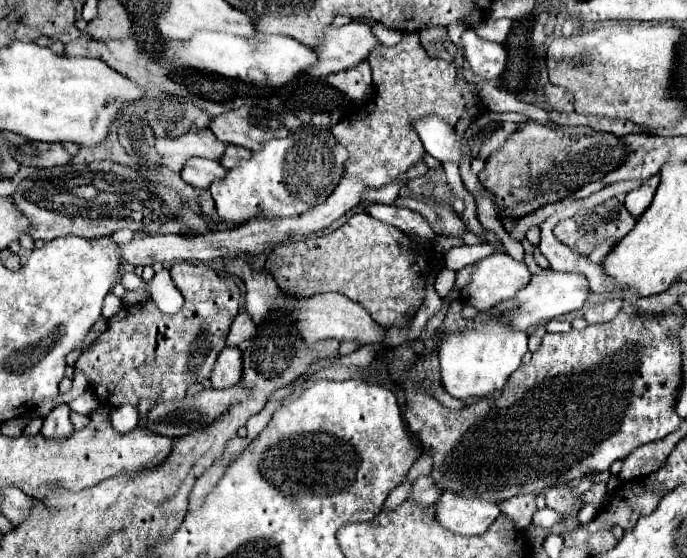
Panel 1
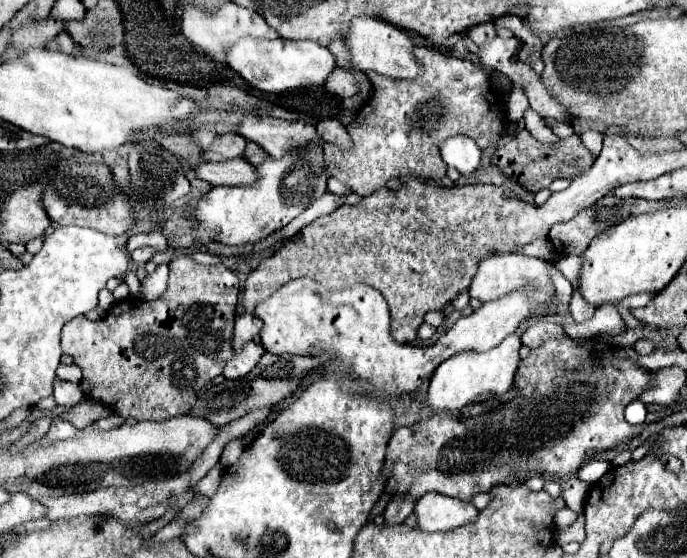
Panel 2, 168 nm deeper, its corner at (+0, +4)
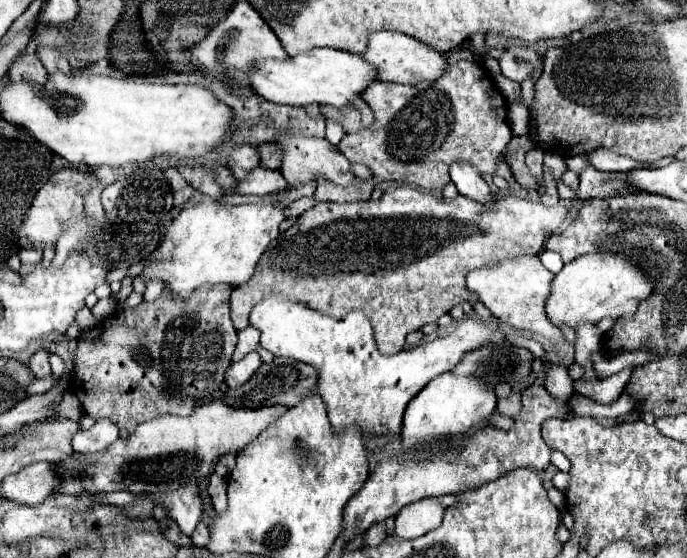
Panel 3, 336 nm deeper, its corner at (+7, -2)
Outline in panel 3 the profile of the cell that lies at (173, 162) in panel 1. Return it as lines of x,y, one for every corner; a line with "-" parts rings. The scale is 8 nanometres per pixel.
241,144
241,146
231,150
229,168
231,168
231,174
233,174
235,180
245,178
245,172
251,170
251,168
257,168
257,166
259,166
259,156
257,156
253,146

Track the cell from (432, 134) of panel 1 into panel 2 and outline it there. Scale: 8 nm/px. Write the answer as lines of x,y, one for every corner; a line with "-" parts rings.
452,136
442,144
440,152
442,152
442,160
448,166
456,168
462,176
468,176
468,178
478,176
482,152
480,152
480,148
476,146
476,142
472,138

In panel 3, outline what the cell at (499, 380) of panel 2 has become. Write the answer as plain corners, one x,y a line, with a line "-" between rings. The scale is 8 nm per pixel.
445,372
433,378
417,396
409,402
403,416
403,448
415,450
421,444
429,444
431,440
441,438
461,438
475,424
487,420
497,406
495,392
475,376
457,376
453,372

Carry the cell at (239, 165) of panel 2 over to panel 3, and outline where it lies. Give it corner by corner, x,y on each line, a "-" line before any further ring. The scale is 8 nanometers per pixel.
253,168
253,172
247,172
243,180
237,182
237,186
231,190
233,194
269,194
275,190
285,188
287,182
281,176
279,170
263,170
263,168

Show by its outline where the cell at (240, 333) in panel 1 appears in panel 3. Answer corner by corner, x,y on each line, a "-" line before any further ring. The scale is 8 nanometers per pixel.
247,326
245,330
241,330
237,334
239,334
239,342
237,342
235,352
233,352
233,362
239,362
245,354
253,352
259,346
259,332
257,332
257,328

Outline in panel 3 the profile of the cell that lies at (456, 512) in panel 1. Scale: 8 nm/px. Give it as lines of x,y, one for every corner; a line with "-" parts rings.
421,498
405,506
395,516
395,536
405,540
415,540
425,532
431,532
441,526
445,506
435,498

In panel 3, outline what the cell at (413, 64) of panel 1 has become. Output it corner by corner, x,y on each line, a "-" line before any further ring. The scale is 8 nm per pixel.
449,60
445,72
443,72
437,80
433,80
433,82
421,82
421,84
417,84
417,86
401,86
401,84
373,82
373,84
363,92
363,100
369,104
369,108
371,108
371,112
373,112
373,116
375,116
373,124
371,124
369,128
365,128
365,132
357,132
357,134
347,134
347,136
343,136
343,140
339,142
337,148
345,154
345,158
351,158
351,162
365,164
365,166
371,170
373,178
369,178
369,180
355,178
355,180
353,180
351,184
347,184
347,186
337,186
337,184
333,184
333,182
329,182
329,180
325,180
325,178
317,178
317,192
315,192
315,198
317,198
317,200
323,200
323,202
337,202
337,204
345,204
345,202
363,202
363,200
369,200
369,198
371,198
373,188
375,188
375,184
379,184
379,182
409,182
409,184
417,184
417,186
421,186
421,188
425,188
425,190
435,190
435,192
437,192
437,190
443,190
443,186
449,182
449,164
455,162
455,160
473,164
481,174
491,174
491,172
495,170
495,166
497,166
501,154
505,152
509,140
513,138
511,128
509,128
509,124
507,124
507,106
505,106
505,100
503,100
503,96
497,92
497,88
493,90
493,80
491,80
491,78
485,74
485,70
479,68
475,62
467,62
467,60

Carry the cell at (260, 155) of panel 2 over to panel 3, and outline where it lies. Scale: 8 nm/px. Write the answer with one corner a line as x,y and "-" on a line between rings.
277,144
257,146
257,152
259,152
259,158
261,158
261,166
263,168
277,170
281,166
281,150
279,150

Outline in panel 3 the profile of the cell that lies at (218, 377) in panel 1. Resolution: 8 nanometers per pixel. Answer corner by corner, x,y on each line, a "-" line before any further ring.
249,352
243,360
239,362
233,362
225,374
225,384
229,388
239,388
243,386
251,376
253,372
261,366
261,356
257,352

